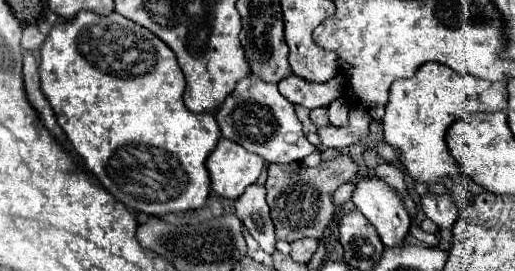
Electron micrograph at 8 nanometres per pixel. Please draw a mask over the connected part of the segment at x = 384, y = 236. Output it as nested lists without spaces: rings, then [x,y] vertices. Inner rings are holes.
[[[358,178],[352,202],[376,228],[386,248],[404,246],[410,218],[400,196],[382,178]]]

